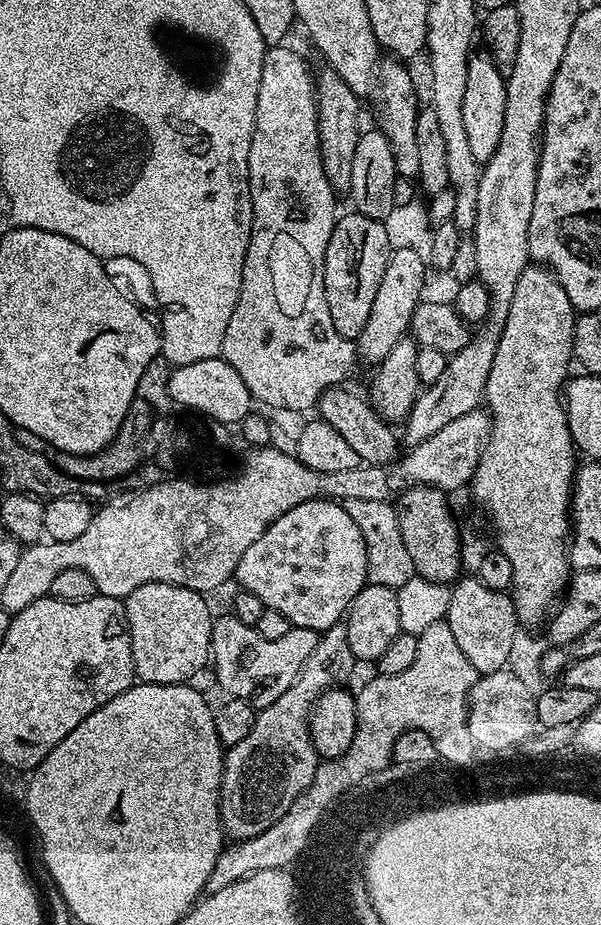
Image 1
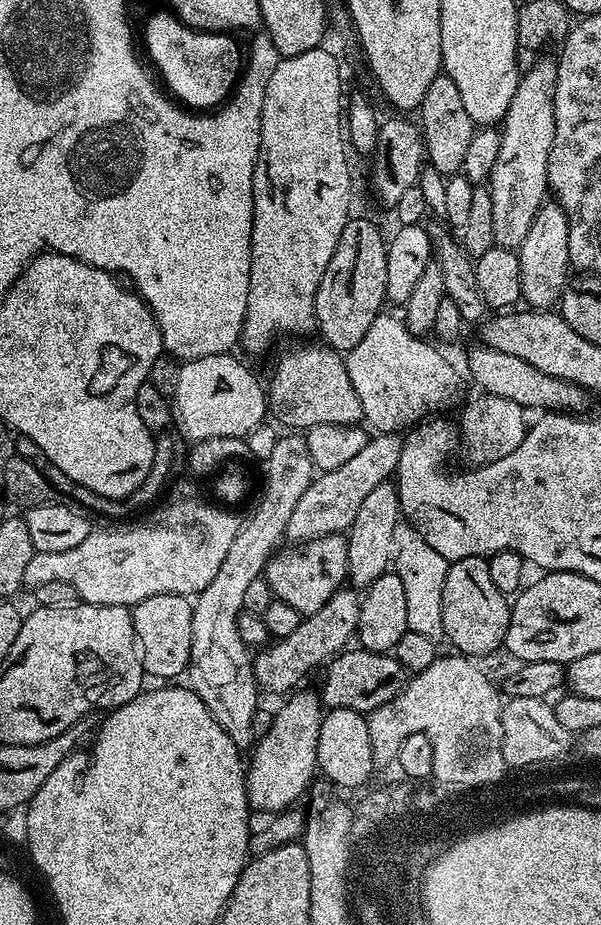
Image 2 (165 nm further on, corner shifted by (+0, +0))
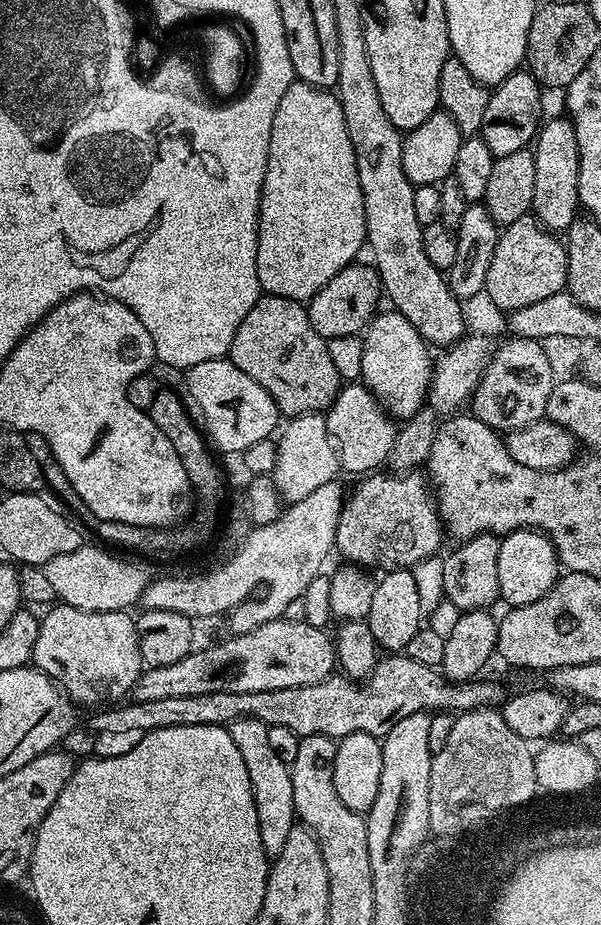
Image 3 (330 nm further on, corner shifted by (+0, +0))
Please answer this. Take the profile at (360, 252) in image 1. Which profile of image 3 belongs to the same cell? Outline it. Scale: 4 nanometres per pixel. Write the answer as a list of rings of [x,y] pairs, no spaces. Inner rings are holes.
[[[353,262],[338,270],[338,274],[334,274],[334,278],[330,278],[330,282],[326,282],[326,286],[322,286],[322,290],[318,290],[318,294],[307,301],[310,326],[326,341],[335,342],[344,340],[355,332],[363,333],[377,315],[376,303],[382,300],[380,276],[371,263],[360,263]]]

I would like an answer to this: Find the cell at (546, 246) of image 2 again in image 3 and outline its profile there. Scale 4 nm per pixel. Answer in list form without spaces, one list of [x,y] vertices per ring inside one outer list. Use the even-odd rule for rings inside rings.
[[[545,119],[539,125],[534,137],[534,202],[531,215],[540,221],[540,225],[549,233],[564,234],[581,211],[578,194],[578,140],[574,134],[572,121]]]

